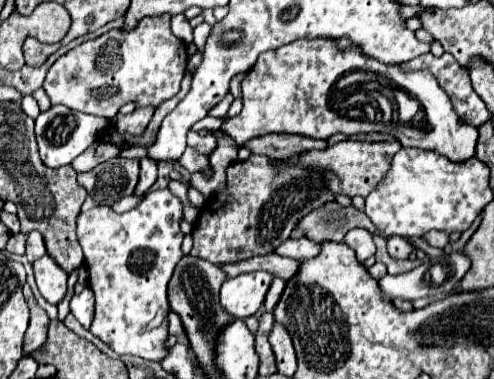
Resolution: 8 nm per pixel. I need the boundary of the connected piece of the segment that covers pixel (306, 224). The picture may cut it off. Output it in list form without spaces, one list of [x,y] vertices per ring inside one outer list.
[[[336,201],[326,203],[326,207],[310,211],[310,215],[302,217],[296,225],[308,239],[314,239],[316,243],[322,241],[342,241],[344,235],[354,229],[354,227],[364,227],[372,233],[378,233],[370,219],[360,213],[354,207],[342,207]]]

